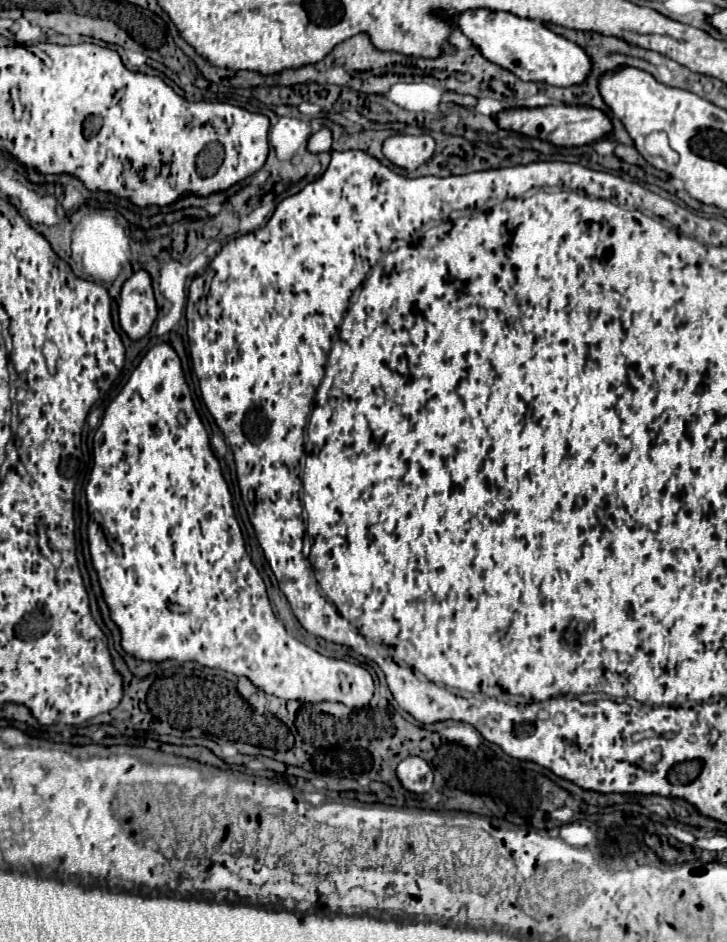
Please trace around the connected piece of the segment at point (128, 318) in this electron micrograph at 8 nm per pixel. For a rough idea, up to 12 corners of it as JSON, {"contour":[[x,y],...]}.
{"contour":[[146,269],[120,291],[122,331],[142,339],[158,317],[152,277]]}

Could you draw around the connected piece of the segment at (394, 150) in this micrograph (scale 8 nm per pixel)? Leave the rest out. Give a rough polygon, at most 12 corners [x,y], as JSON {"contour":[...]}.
{"contour":[[392,135],[384,157],[414,171],[434,153],[434,139]]}

